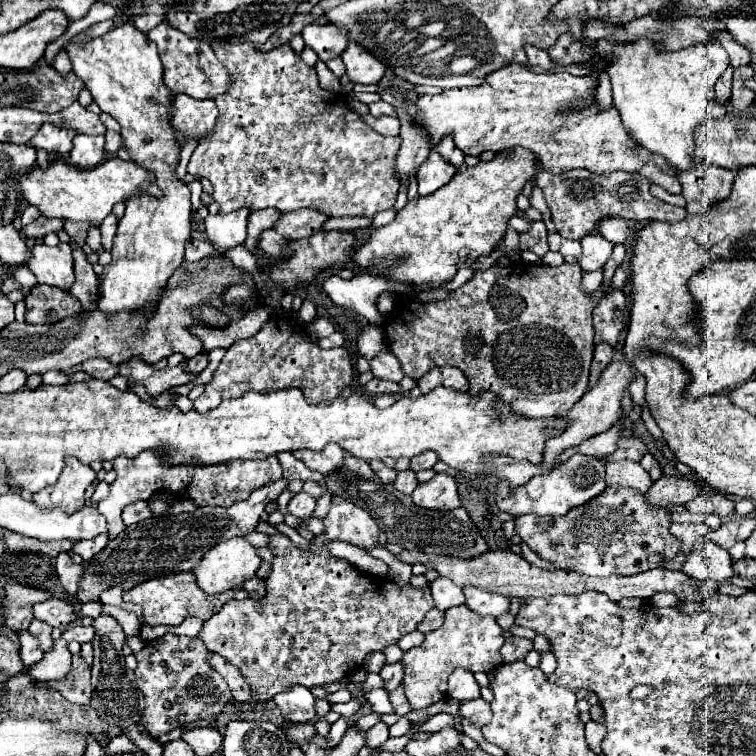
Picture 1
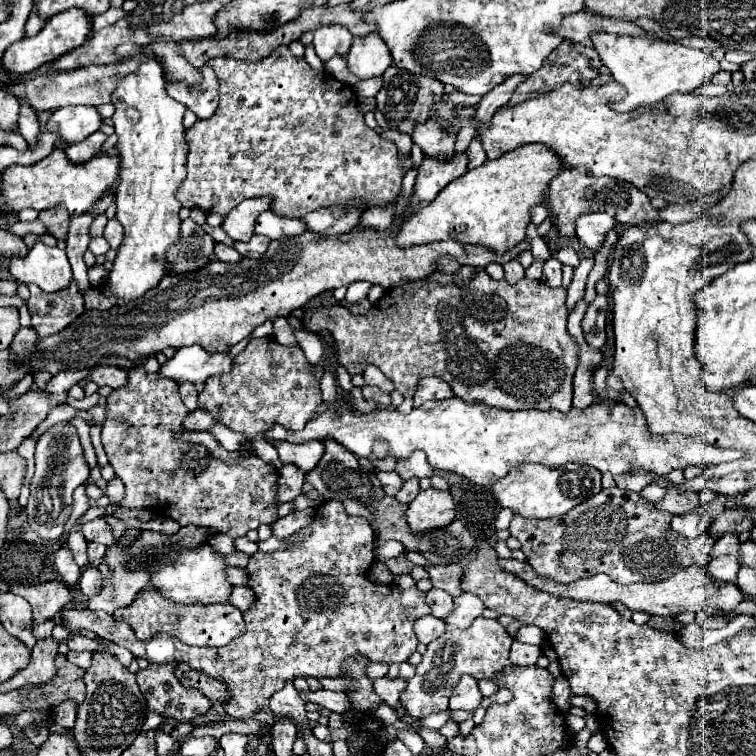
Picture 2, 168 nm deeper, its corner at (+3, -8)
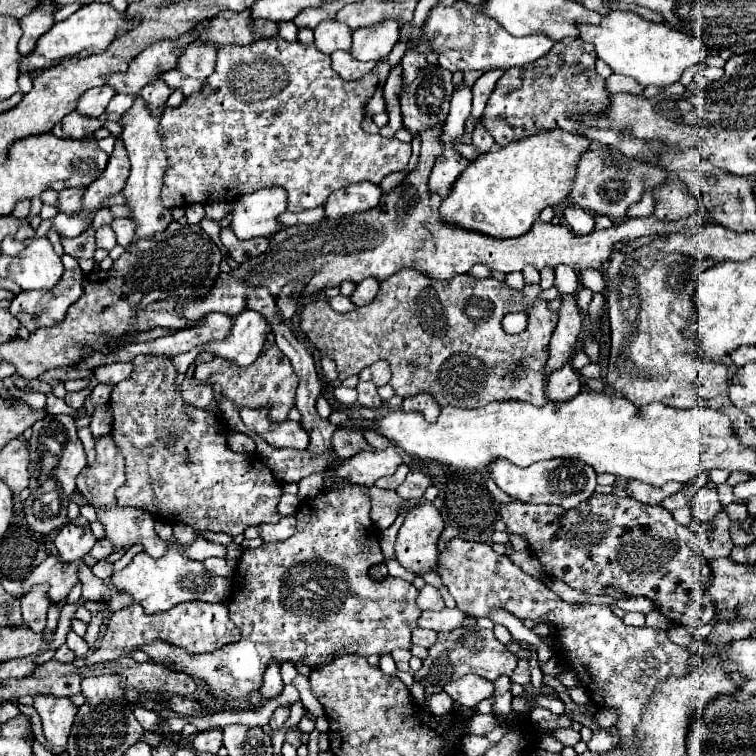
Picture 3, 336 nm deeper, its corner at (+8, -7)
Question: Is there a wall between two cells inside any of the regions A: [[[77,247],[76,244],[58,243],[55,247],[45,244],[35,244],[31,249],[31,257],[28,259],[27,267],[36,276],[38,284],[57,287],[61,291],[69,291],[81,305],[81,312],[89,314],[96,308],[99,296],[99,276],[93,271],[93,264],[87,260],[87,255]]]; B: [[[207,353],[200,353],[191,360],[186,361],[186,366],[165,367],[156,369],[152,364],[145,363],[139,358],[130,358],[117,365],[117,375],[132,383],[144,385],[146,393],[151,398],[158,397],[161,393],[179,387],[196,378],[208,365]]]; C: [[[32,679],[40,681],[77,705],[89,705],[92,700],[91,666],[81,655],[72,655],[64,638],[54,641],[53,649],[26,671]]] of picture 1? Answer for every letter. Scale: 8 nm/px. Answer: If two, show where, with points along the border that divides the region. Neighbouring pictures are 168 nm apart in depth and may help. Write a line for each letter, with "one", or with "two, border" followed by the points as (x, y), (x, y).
A: two, border (71, 244), (74, 281), (69, 290)
B: one
C: two, border (73, 655), (69, 671), (62, 678), (44, 683)

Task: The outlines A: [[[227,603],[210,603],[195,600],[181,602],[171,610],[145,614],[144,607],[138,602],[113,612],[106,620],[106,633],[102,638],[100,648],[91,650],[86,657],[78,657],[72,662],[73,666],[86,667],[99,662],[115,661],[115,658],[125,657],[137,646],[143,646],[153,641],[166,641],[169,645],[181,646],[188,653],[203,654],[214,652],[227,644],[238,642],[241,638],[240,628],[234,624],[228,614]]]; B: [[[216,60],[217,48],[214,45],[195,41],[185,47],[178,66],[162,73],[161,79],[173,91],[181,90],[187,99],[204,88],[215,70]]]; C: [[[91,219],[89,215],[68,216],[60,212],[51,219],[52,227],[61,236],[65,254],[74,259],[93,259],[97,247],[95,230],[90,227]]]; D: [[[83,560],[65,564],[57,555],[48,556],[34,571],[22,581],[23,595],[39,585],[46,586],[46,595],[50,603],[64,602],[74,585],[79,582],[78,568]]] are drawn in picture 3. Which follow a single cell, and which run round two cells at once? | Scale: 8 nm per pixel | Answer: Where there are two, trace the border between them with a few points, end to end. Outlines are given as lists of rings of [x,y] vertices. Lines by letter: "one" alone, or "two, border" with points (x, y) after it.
A: one
B: one
C: two, border (89, 228), (73, 237), (61, 237)
D: one

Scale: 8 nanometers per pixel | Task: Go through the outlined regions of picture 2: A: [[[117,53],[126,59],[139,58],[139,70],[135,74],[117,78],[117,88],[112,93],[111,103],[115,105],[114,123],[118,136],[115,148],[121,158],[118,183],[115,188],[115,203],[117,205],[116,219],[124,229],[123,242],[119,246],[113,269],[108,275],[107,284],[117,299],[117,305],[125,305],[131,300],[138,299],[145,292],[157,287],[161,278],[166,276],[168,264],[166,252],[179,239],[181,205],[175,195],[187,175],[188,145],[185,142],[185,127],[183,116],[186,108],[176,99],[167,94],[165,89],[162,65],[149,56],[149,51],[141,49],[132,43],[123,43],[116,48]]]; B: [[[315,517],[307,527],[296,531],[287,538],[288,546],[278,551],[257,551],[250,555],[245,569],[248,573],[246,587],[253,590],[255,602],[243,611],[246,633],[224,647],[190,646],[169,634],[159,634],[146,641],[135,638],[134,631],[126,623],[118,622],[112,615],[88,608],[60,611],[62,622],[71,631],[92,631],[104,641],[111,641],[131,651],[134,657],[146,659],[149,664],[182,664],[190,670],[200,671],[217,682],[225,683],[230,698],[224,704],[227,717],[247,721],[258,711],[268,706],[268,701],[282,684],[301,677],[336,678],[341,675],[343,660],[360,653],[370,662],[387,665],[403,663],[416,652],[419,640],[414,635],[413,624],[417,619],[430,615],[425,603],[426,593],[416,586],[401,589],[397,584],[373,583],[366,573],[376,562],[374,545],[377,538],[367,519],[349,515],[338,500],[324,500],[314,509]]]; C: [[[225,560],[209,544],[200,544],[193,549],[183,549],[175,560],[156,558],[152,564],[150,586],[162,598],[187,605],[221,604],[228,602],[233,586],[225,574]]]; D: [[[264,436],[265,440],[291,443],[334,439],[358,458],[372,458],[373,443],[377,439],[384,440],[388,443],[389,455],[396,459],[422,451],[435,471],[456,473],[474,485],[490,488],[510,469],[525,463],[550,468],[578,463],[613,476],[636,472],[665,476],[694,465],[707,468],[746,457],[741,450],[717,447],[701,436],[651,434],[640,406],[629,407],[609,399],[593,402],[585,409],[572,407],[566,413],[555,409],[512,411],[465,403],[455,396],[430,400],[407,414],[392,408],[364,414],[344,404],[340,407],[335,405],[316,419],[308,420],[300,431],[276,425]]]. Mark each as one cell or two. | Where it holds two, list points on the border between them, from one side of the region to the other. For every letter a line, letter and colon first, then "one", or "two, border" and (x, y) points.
A: one
B: one
C: one
D: one

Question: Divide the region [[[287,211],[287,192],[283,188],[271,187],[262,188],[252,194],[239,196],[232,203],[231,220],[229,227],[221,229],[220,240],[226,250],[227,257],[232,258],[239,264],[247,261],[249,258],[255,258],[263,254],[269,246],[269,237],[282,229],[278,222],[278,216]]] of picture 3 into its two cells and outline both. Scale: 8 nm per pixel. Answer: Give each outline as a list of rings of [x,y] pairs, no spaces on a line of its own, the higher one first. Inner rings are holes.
[[[276,186],[262,188],[234,200],[229,228],[239,240],[269,238],[282,229],[277,219],[285,211],[287,192]]]
[[[230,228],[221,229],[220,240],[226,250],[227,257],[232,258],[239,264],[247,261],[249,258],[255,258],[259,254],[263,254],[269,246],[269,238],[257,237],[248,240],[236,239],[234,232]]]

